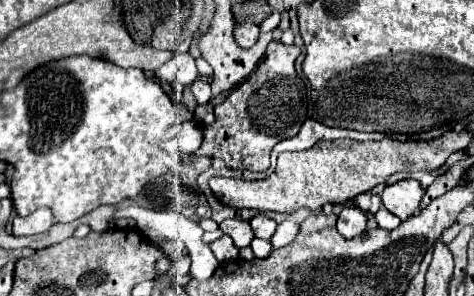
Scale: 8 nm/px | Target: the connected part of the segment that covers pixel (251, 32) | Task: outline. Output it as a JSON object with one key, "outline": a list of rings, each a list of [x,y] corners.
{"outline":[[[250,21],[236,23],[236,27],[234,27],[234,39],[236,39],[236,43],[238,43],[240,47],[252,47],[252,45],[256,43],[258,35],[260,35],[258,25],[254,25],[254,23],[250,23]]]}

